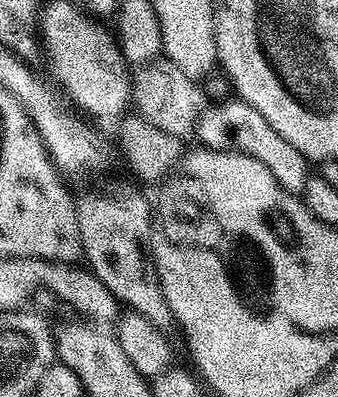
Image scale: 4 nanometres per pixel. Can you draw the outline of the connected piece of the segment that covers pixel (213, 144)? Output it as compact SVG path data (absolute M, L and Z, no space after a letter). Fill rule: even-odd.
M233 100L220 102L217 106L205 105L200 112L194 129L195 137L200 137L199 145L209 150L233 150L239 154L248 154L254 160L266 164L270 168L270 176L282 184L286 192L300 196L306 188L306 180L310 176L310 163L294 144L289 144L266 124L262 112L258 112L250 104Z

